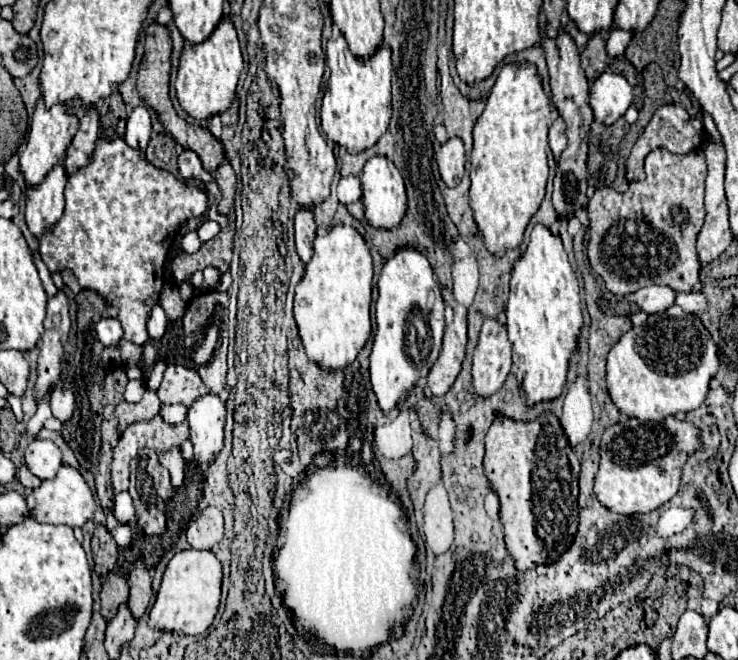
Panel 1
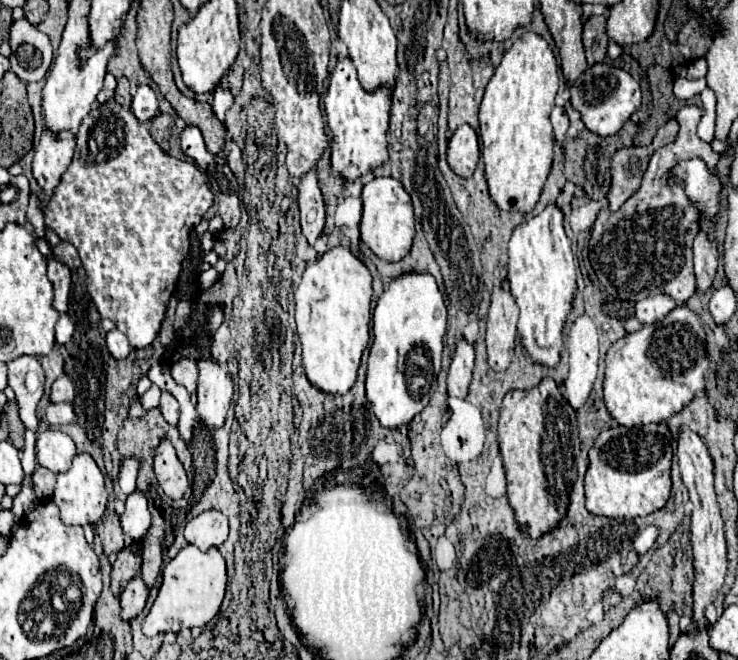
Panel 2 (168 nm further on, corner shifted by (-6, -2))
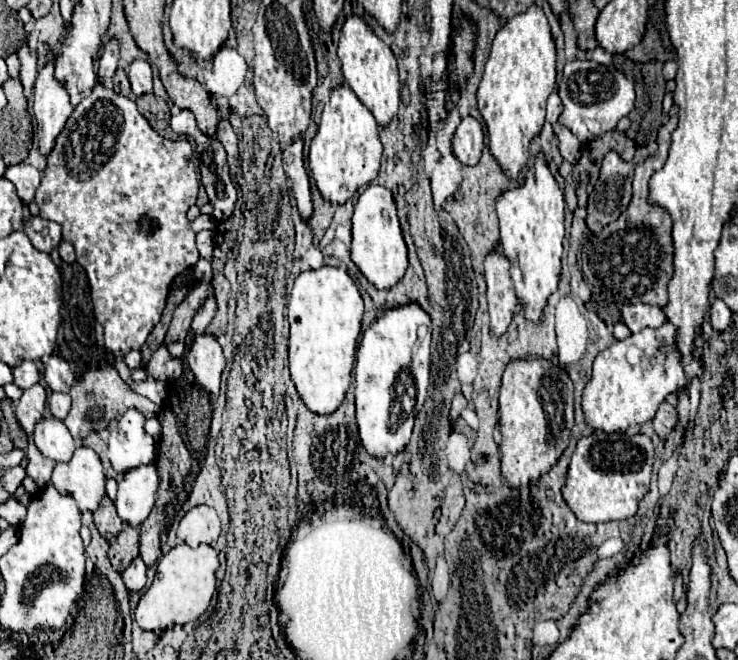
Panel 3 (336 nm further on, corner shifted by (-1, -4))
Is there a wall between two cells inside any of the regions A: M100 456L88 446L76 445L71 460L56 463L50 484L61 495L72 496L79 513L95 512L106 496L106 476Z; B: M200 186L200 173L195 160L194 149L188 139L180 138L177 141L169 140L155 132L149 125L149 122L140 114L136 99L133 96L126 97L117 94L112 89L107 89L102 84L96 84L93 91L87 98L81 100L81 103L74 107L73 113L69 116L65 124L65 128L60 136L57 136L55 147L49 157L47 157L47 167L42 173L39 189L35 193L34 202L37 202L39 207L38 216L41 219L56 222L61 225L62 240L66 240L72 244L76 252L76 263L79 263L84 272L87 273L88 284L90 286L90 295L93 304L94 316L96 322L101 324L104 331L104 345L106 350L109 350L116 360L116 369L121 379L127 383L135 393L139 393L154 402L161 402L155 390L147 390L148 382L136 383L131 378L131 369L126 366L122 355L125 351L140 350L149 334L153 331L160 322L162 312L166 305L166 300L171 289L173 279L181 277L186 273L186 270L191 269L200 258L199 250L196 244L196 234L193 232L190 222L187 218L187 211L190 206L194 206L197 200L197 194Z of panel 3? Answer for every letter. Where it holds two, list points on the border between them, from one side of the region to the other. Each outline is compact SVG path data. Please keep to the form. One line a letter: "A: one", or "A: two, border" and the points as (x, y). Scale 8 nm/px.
A: one
B: one

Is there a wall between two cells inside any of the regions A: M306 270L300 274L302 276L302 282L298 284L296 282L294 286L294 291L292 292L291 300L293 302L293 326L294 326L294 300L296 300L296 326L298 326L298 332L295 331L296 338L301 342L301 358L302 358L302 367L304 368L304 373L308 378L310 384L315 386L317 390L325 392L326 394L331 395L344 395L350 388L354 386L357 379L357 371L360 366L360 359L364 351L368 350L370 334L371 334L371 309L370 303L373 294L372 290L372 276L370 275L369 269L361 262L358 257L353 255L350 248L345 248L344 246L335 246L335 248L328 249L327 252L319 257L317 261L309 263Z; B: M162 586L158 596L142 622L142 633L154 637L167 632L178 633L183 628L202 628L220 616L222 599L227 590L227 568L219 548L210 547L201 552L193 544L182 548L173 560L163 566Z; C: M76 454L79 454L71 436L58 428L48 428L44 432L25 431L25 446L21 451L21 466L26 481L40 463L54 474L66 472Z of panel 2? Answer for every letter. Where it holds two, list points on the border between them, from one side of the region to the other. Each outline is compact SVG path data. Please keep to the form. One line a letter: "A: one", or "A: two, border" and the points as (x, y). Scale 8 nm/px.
A: one
B: one
C: two, border (37, 433), (35, 437), (35, 457), (37, 462)

